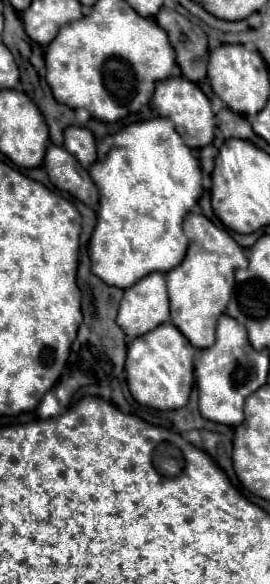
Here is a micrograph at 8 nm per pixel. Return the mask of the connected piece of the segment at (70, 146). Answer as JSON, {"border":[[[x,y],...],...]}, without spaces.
{"border":[[[66,127],[64,129],[64,147],[82,163],[82,167],[90,167],[96,161],[96,143],[94,135],[86,127]]]}

